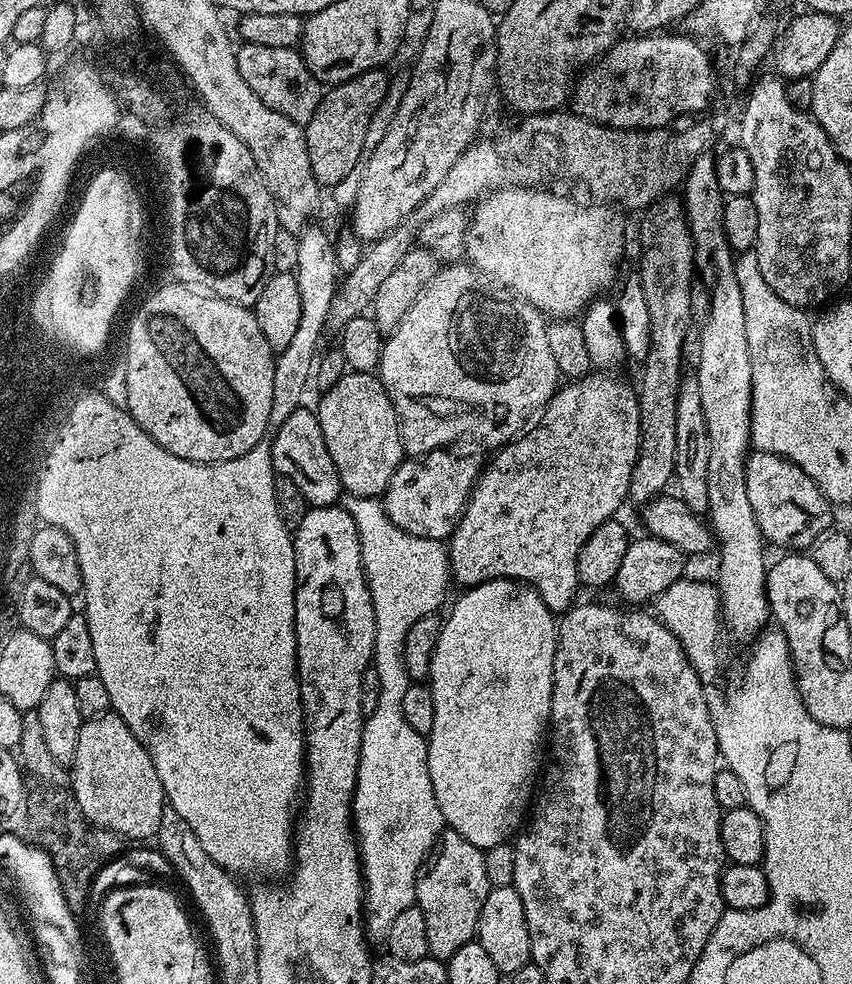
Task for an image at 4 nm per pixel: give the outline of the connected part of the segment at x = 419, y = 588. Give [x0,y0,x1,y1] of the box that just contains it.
[343,495,453,941]

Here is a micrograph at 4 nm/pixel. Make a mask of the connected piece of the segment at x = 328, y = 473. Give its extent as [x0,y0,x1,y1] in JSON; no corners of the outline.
[270,406,341,509]

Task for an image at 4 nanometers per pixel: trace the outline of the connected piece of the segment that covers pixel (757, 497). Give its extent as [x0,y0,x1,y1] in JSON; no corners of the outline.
[744,451,833,550]

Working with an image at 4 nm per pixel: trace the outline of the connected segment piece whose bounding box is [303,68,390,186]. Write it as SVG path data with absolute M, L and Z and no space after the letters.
M372 68L346 82L329 87L321 95L314 118L310 118L310 122L303 125L306 150L310 154L310 170L314 170L317 184L337 184L342 182L342 178L346 178L346 174L361 167L368 148L366 130L370 130L370 122L382 98L386 98L389 83L389 73L384 73L380 68Z

